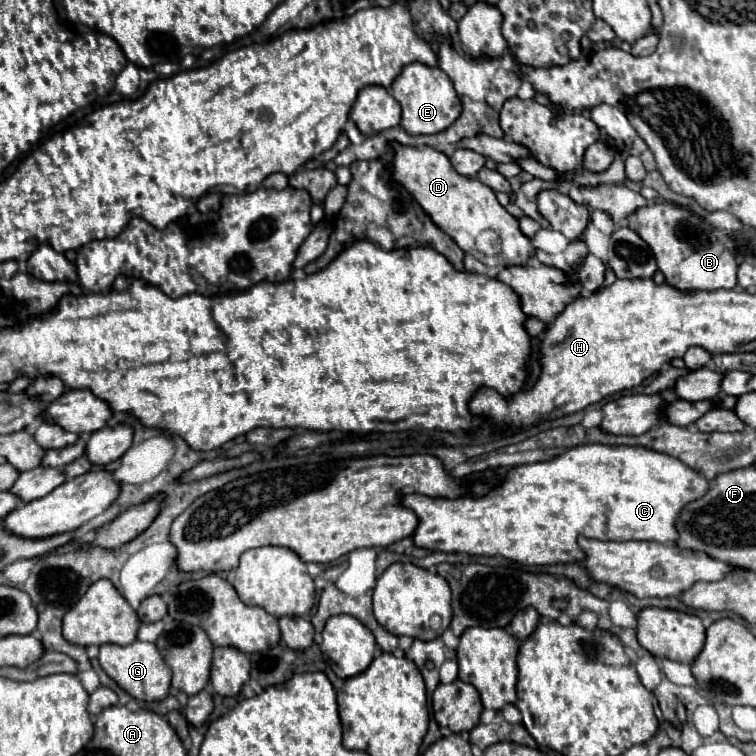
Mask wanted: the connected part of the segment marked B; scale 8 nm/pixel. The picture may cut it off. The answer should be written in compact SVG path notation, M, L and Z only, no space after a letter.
M654 203L632 213L628 217L628 227L650 245L658 269L664 273L668 285L682 291L716 291L736 287L738 263L734 249L728 247L728 237L702 217L694 215L694 211L672 203Z

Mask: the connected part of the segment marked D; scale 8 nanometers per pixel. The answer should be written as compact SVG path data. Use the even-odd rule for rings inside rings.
M394 143L394 151L396 151L396 157L392 163L394 181L406 187L406 191L422 205L422 209L432 217L432 221L444 233L448 233L464 253L474 255L478 261L482 261L488 267L522 265L534 257L536 249L532 245L532 239L520 231L520 221L512 217L498 203L496 193L488 185L484 185L478 179L458 175L450 159L442 151L436 151L434 147L418 149L418 147L404 147ZM486 229L496 231L502 241L502 251L498 255L484 255L476 249L476 237Z

